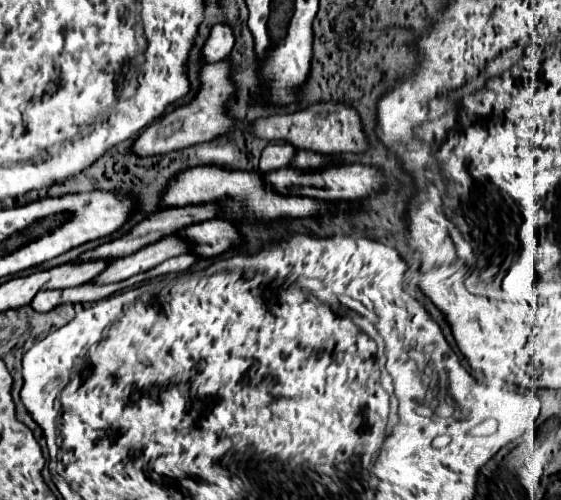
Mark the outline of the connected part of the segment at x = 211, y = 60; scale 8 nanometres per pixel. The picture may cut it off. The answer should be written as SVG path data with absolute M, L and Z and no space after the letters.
M225 24L213 26L205 46L199 52L201 62L203 64L215 64L215 62L227 60L231 50L233 50L233 44L235 44L235 38L233 38L233 32L229 26L225 26Z

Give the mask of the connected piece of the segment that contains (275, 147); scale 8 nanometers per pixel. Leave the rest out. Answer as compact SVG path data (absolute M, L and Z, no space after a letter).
M269 144L261 152L259 160L259 172L271 172L277 168L289 166L289 144Z

